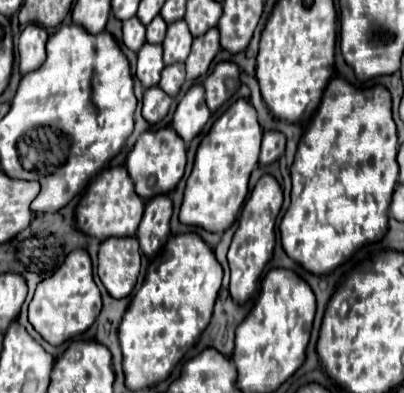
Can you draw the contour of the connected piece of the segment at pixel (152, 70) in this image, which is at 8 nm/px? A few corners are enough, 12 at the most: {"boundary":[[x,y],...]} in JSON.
{"boundary":[[144,44],[136,76],[144,88],[160,82],[162,46]]}

